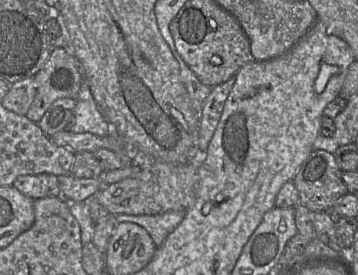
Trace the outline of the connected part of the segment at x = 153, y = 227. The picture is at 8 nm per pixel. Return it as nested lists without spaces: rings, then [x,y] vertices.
[[[169,211],[156,215],[112,215],[117,223],[134,223],[143,227],[155,246],[160,247],[167,236],[183,221],[186,211]]]

